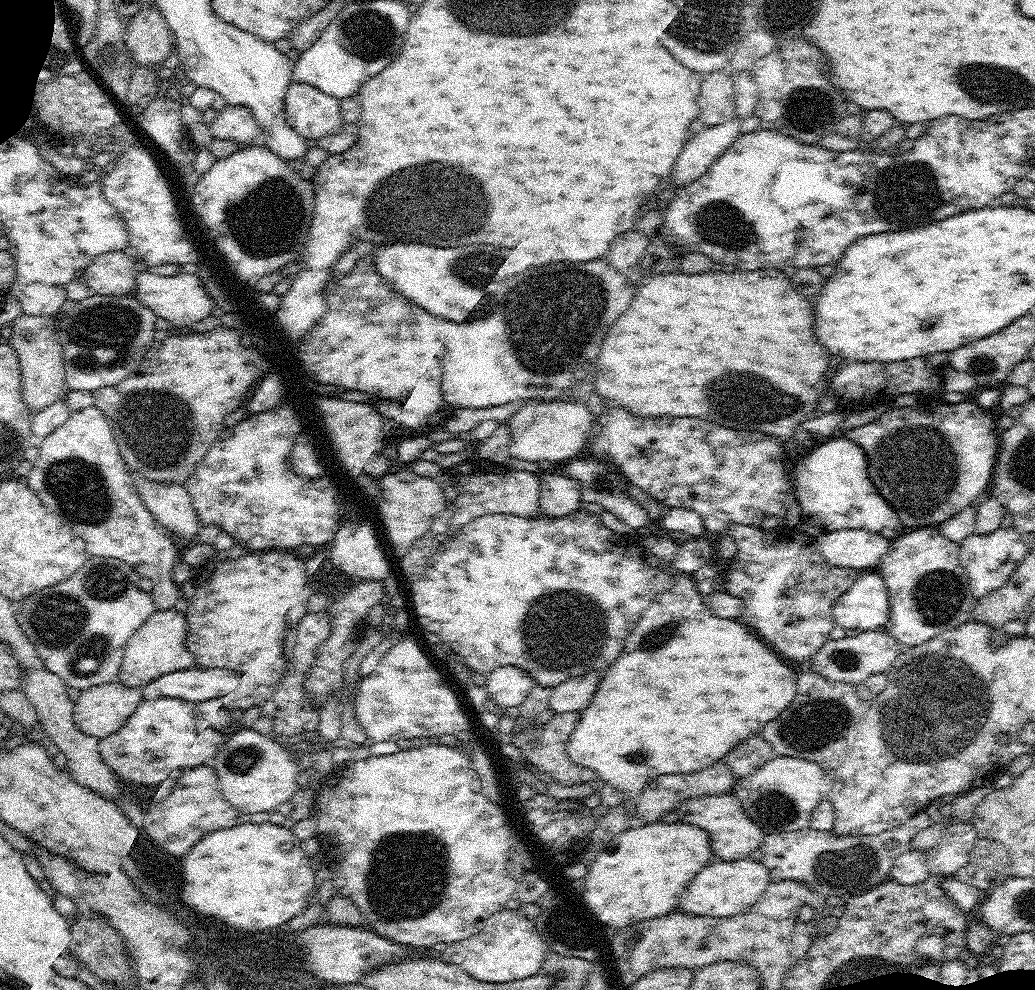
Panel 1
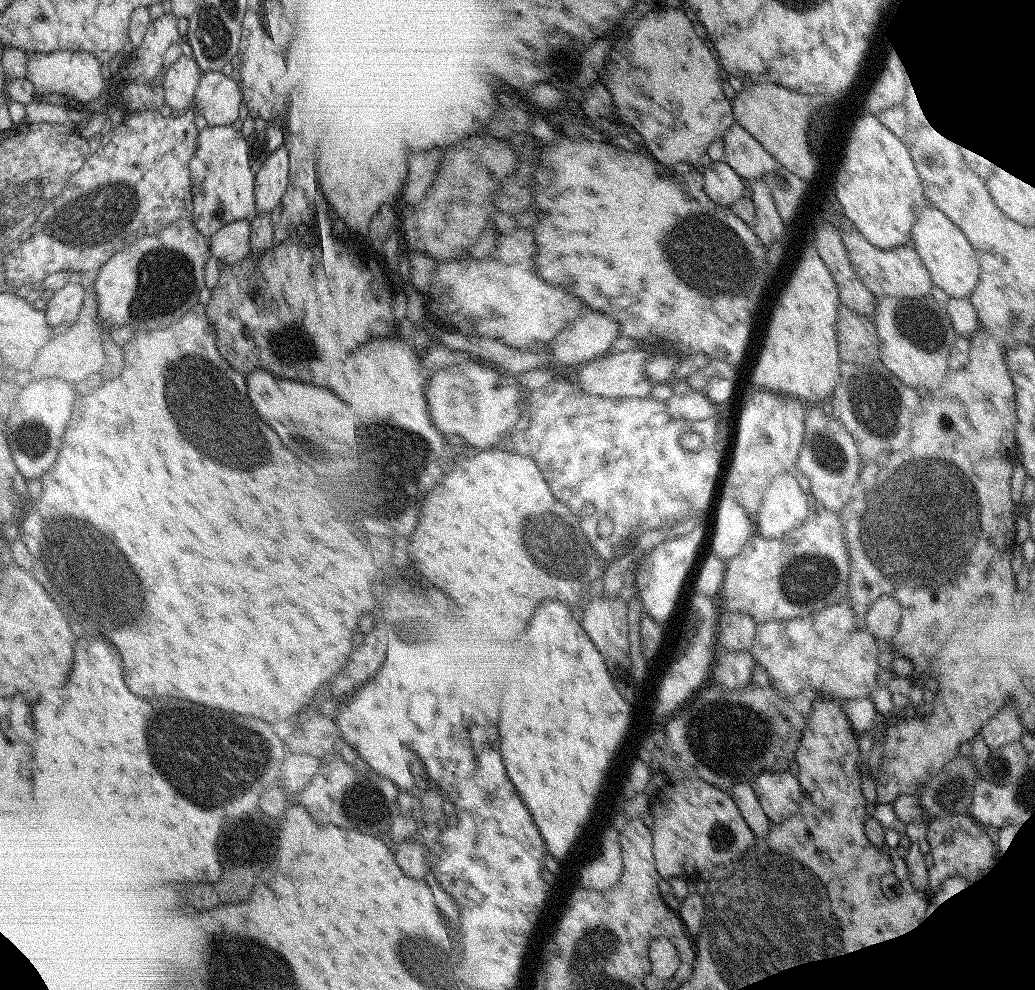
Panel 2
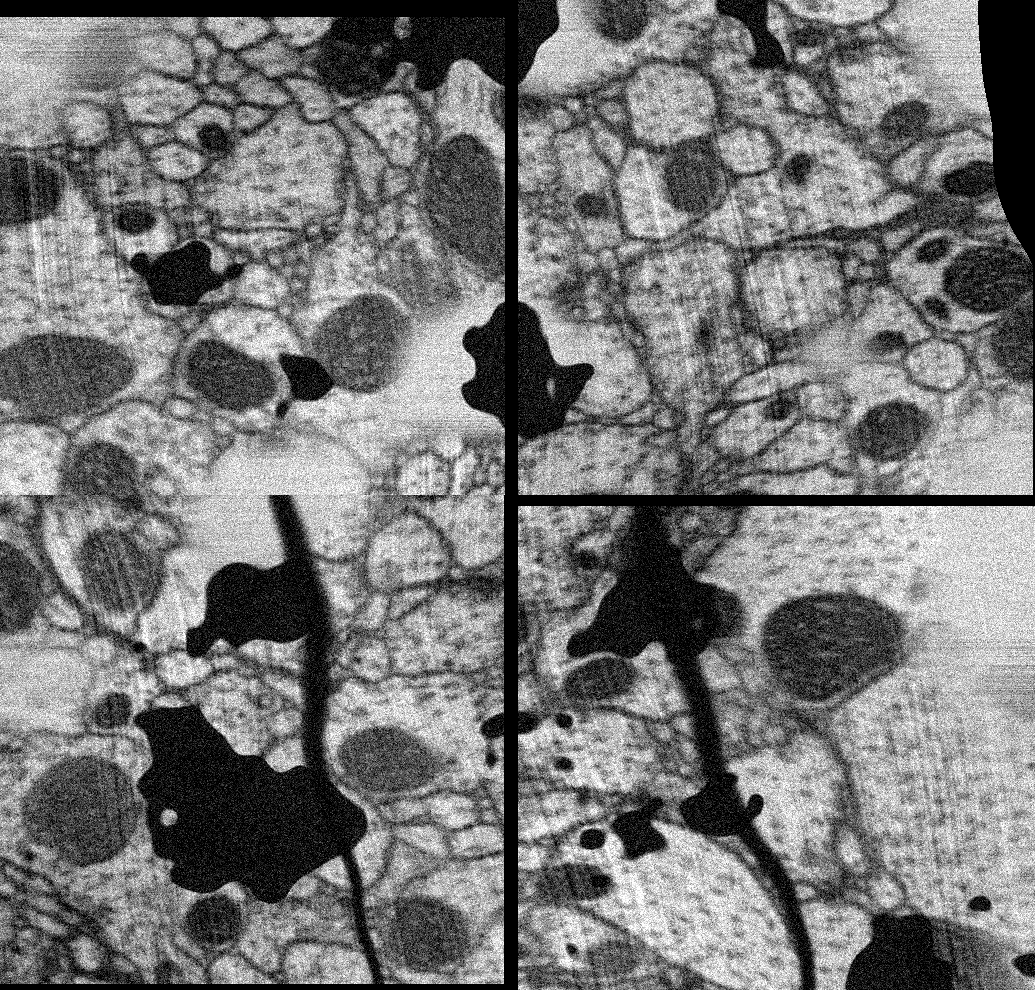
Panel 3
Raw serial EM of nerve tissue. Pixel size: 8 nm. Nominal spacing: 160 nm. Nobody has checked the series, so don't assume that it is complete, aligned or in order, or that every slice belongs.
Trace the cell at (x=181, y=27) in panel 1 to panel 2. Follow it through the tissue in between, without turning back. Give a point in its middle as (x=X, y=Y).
(x=20, y=332)

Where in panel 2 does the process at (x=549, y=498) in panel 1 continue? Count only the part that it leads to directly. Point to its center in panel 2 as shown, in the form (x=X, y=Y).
(x=586, y=339)

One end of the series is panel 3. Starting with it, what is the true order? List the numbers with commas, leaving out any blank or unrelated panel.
3, 2, 1

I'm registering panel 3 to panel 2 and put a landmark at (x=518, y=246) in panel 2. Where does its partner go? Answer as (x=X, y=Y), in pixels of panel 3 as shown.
(x=474, y=658)

